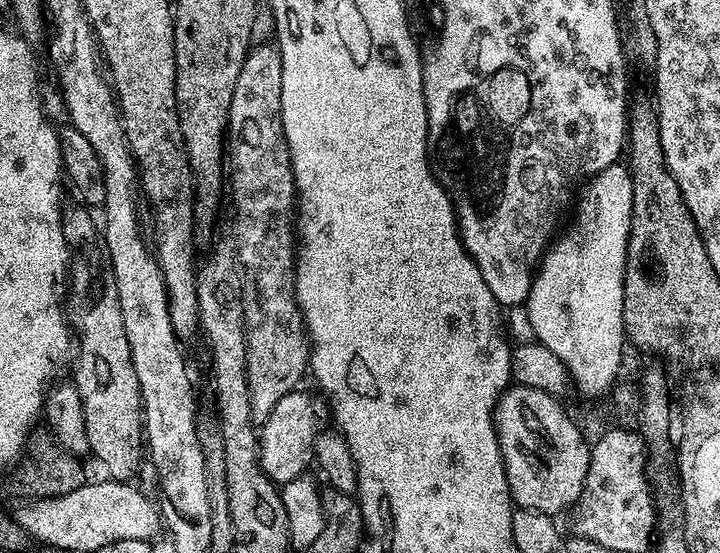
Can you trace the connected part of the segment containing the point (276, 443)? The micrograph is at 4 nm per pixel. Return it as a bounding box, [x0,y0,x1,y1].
[258,390,322,486]

